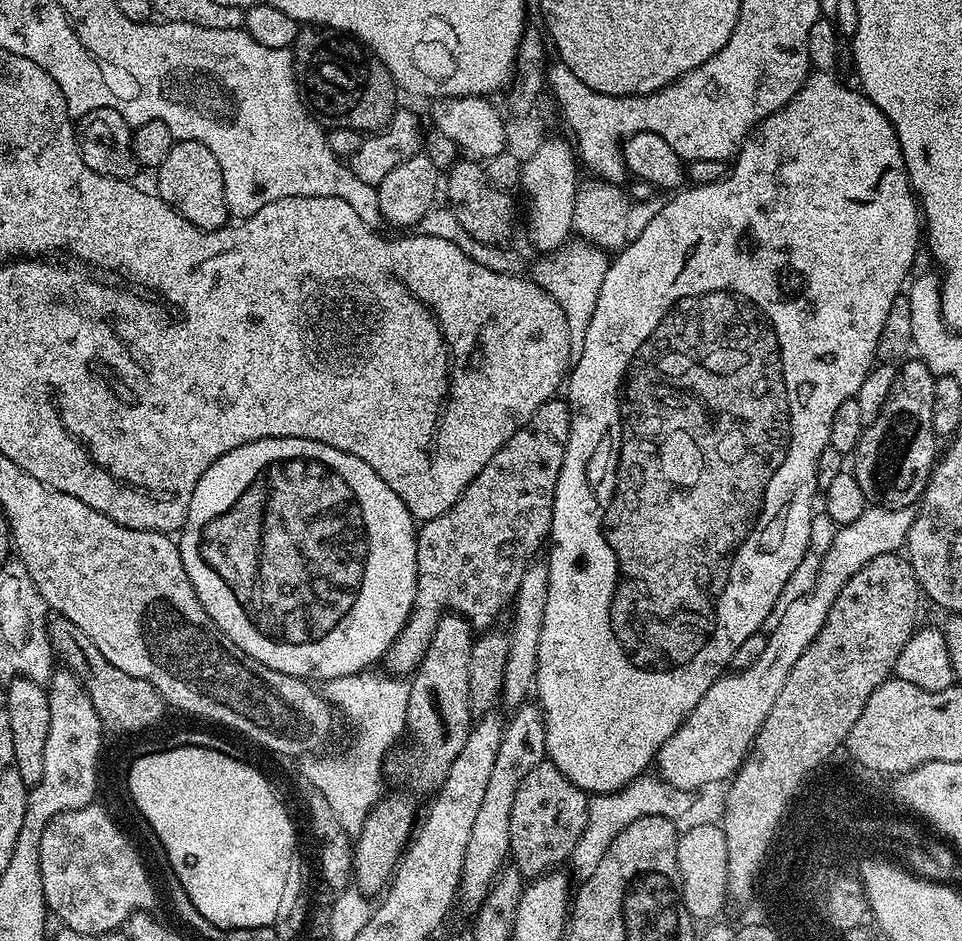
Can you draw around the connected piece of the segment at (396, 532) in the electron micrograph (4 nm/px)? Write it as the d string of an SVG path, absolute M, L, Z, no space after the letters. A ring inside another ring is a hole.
M262 438L258 442L246 442L226 454L222 454L222 458L218 458L208 467L206 474L202 474L198 478L198 486L194 486L194 498L190 498L186 522L184 523L182 531L179 533L178 543L180 553L182 554L182 566L186 566L186 574L198 594L198 602L202 602L206 614L210 614L210 618L214 618L218 630L222 630L226 634L226 638L230 638L230 642L234 642L234 646L246 650L246 654L250 654L250 658L262 662L262 666L270 666L270 670L278 670L282 674L307 678L312 682L323 682L332 678L355 676L363 673L365 670L371 669L368 667L375 660L376 663L383 661L389 646L398 638L402 626L408 620L408 615L412 613L412 606L414 604L414 598L416 597L417 531L417 521L410 514L407 506L402 502L402 498L398 498L398 494L394 494L394 490L390 490L390 486L386 486L386 482L382 482L382 478L378 478L378 474L374 474L374 470L370 470L370 466L366 466L366 462L362 462L362 458L354 458L354 454L346 454L334 446L326 446L322 442L314 442L310 438Z

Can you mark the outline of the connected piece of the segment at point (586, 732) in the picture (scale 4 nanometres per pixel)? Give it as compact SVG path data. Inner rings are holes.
M821 18L814 22L814 26L810 26L808 59L811 67L815 70L809 71L808 81L801 86L798 94L794 94L794 98L790 98L790 102L786 102L786 106L782 106L777 112L767 116L762 123L752 129L752 133L744 139L744 145L740 147L740 151L731 161L730 171L718 182L688 186L677 191L672 196L677 195L673 200L665 199L661 210L647 223L642 234L624 244L615 253L616 260L614 256L614 259L609 263L606 270L606 282L602 282L602 290L598 294L598 306L594 306L594 318L590 318L590 326L586 326L586 338L582 342L582 350L575 357L566 377L566 392L568 388L566 399L568 407L572 410L572 421L570 422L566 454L562 458L562 470L558 474L558 486L554 494L554 510L552 511L552 531L550 543L546 548L550 582L546 594L546 610L542 614L542 630L538 638L538 666L536 667L534 696L543 711L547 759L566 778L570 778L570 782L574 782L574 786L578 786L589 794L618 792L633 780L637 780L639 776L645 775L651 769L648 767L653 767L656 755L659 754L662 745L676 733L678 726L682 726L682 722L694 710L694 706L698 706L698 702L702 702L702 694L706 694L706 690L710 690L713 682L725 675L738 646L741 646L746 638L759 633L764 628L762 627L764 619L772 611L774 611L773 613L777 611L784 596L786 582L790 579L790 574L794 574L798 562L802 562L802 558L806 555L806 546L810 542L810 522L814 515L812 503L815 502L816 495L818 495L816 463L818 462L818 454L822 454L822 450L828 447L830 422L834 418L838 406L842 406L842 402L855 398L860 389L860 382L874 367L873 361L877 359L876 347L878 346L878 338L882 334L882 326L890 314L890 306L894 306L894 298L901 295L902 289L909 279L910 273L908 274L908 271L911 270L912 263L916 260L916 247L919 244L921 247L922 244L922 213L913 193L912 184L908 181L908 171L902 158L902 146L898 142L898 134L894 130L894 126L886 118L884 110L871 104L863 91L857 90L855 87L853 87L854 89L847 88L831 72L831 68L836 64L836 28L832 23L831 19Z

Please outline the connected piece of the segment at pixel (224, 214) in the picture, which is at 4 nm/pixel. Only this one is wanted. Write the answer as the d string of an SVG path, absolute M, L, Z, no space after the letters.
M176 140L166 160L155 169L155 195L167 202L182 218L189 220L194 226L212 232L229 223L230 213L226 206L226 190L222 186L222 166L218 166L218 158L202 146L202 142L193 140Z

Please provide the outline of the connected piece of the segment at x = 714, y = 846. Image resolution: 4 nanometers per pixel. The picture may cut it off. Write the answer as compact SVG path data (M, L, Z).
M694 824L679 833L678 870L680 871L680 893L686 910L693 921L712 922L724 908L728 895L728 855L724 829L718 824Z

